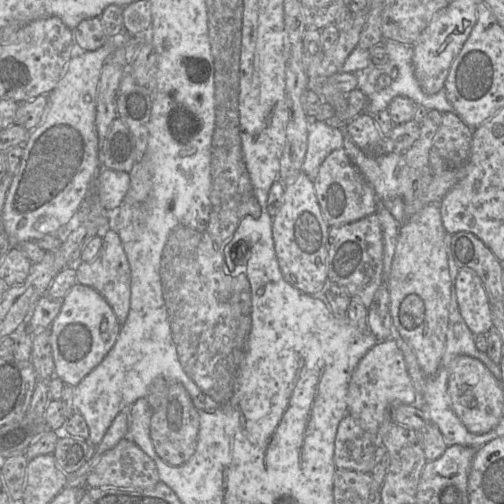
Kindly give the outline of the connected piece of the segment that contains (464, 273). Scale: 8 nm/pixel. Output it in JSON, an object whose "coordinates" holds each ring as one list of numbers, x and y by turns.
{"coordinates":[[461,268,456,277,460,313,474,335,487,334,492,328,491,304,479,276,470,268]]}

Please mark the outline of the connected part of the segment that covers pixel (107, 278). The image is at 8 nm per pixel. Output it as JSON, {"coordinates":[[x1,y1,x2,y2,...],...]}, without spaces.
{"coordinates":[[108,230,103,237,101,250,91,262,79,261,72,269,76,270,77,283,95,289,109,303,118,323,122,326,127,320,131,298,131,271,124,247,119,235]]}

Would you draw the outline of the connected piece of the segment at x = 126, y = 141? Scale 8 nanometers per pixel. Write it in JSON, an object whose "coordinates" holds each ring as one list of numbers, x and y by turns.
{"coordinates":[[116,117,99,151,102,168,129,173,135,165,133,137,125,123]]}

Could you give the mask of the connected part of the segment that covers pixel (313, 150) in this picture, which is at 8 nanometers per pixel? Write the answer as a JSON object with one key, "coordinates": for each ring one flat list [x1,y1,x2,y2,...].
{"coordinates":[[308,118,307,131,307,151,302,171,313,181,325,158,336,149,344,149,344,130,328,126,324,121,309,121]]}

